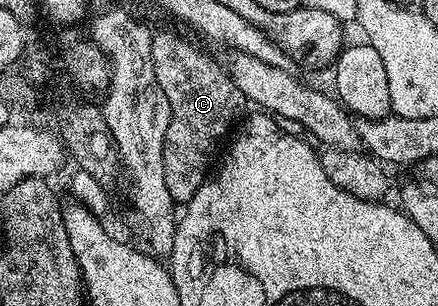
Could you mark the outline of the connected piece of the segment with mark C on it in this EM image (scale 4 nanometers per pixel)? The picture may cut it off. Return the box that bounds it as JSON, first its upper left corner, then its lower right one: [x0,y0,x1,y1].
[151,30,247,204]

